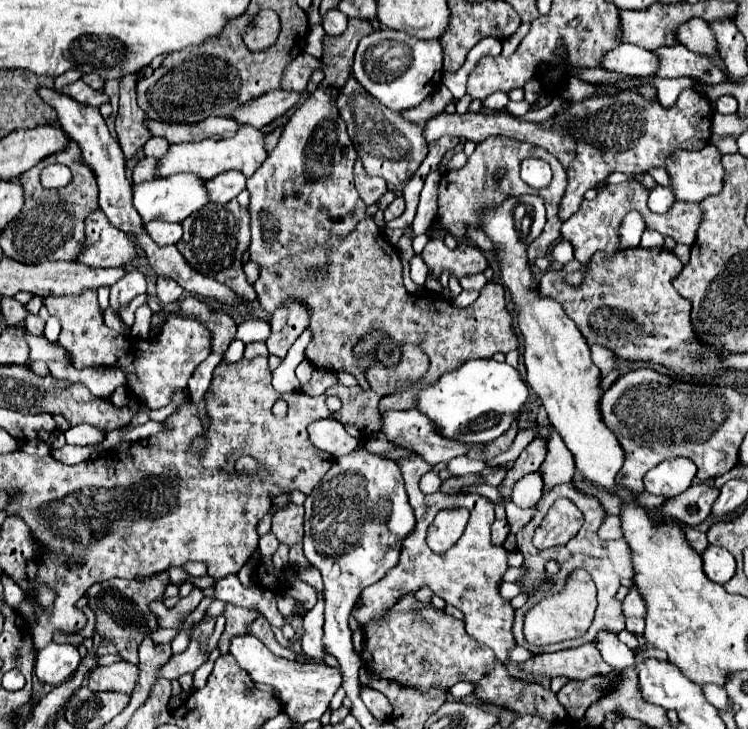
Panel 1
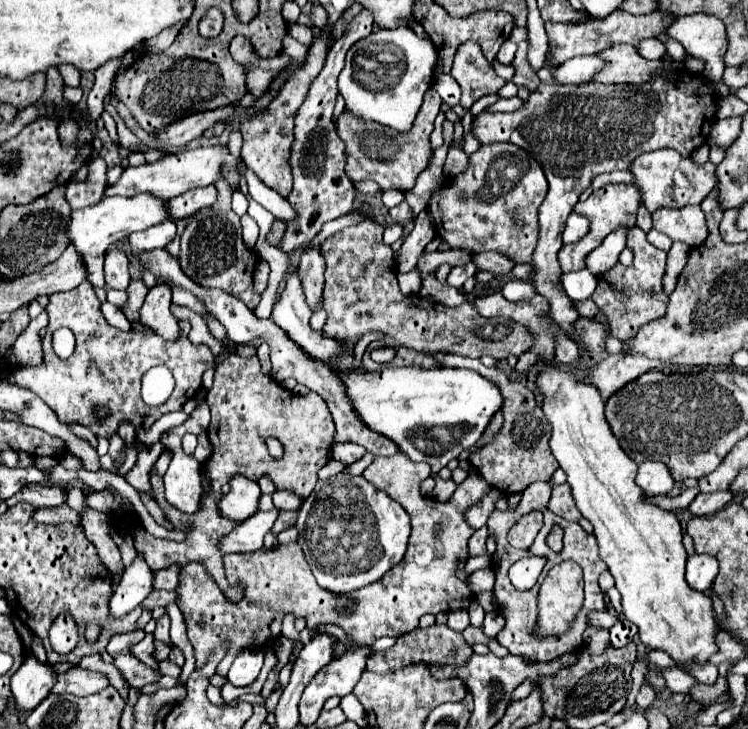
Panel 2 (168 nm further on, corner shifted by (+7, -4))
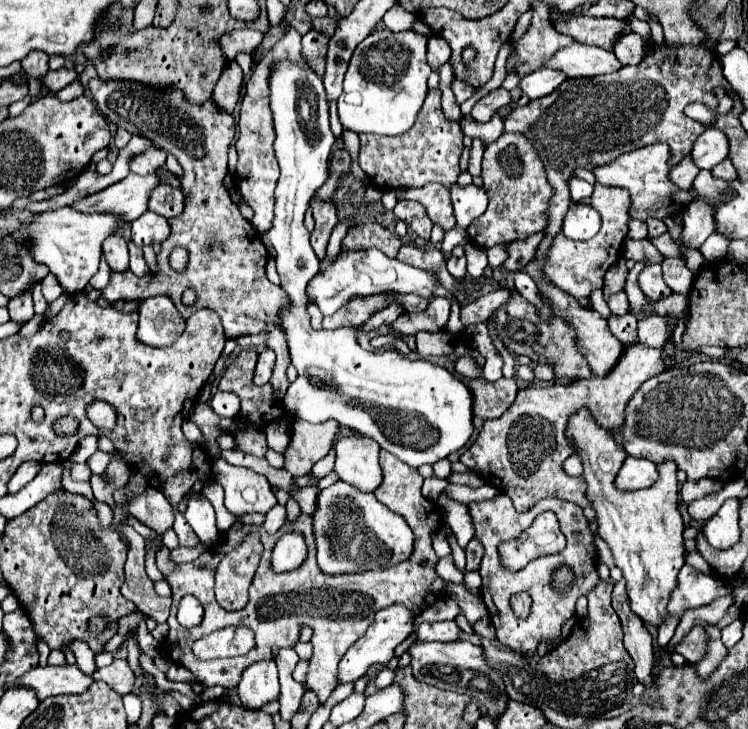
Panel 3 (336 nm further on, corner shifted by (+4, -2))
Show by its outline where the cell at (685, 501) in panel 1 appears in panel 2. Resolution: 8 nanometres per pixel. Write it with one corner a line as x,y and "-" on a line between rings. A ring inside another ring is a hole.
716,491
716,493
698,493
694,501
688,505
688,511
692,515
714,515
720,511
728,501
732,501
732,495
728,491

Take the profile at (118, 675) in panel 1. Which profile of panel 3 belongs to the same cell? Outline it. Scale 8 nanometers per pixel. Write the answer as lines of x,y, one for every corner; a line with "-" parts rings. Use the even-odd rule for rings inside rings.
61,665
61,667
33,667
13,683
3,685
3,689
15,689
15,687
27,687
37,693
37,699
43,701
53,695
75,695
87,691
87,687
93,683
91,677
83,675
77,665

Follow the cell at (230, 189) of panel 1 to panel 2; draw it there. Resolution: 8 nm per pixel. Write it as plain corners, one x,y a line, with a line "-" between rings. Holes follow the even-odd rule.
208,185
208,187
190,189
188,193
170,199
168,205
172,205
172,219
184,219
204,207
210,207
216,201
216,193
218,193
216,187

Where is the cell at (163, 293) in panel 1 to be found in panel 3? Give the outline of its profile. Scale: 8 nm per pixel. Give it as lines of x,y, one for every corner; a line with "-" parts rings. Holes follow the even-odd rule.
151,297
139,303
139,327
137,339
151,347
171,345
185,327
185,319
179,315
171,299

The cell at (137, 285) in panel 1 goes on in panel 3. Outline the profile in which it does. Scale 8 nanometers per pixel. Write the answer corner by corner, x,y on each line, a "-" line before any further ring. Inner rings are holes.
113,233
103,241
103,255
113,271
125,271
129,267
127,243
119,233

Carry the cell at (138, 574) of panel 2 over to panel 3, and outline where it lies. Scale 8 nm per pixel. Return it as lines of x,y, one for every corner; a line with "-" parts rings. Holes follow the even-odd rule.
217,459
211,467
213,481
225,489
225,507
233,515
247,513
267,513
277,505
275,493
269,481
245,467
229,465
225,459

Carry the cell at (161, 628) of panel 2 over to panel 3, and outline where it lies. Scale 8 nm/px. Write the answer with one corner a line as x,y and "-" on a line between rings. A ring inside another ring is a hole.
117,523
121,535
129,545
129,557
125,563
125,583
121,585
121,595
127,601
137,603
139,611
153,617
157,623
165,623
171,609
171,597
159,597
153,591
153,583
143,569
143,537
135,533
127,523

